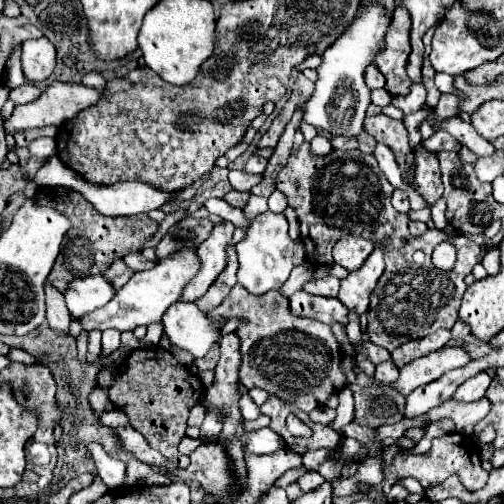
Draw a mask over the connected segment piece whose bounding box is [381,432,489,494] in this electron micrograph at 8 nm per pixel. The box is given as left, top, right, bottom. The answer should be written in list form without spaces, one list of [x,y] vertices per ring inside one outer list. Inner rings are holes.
[[[459,432],[435,438],[429,456],[421,456],[421,454],[403,456],[403,454],[397,454],[393,466],[385,466],[385,482],[381,484],[381,488],[383,488],[385,494],[389,494],[391,486],[399,478],[407,478],[407,476],[417,478],[423,486],[435,486],[435,484],[439,484],[439,482],[449,478],[451,474],[459,474],[463,484],[465,486],[473,486],[473,488],[483,488],[487,484],[487,478],[489,478],[487,470],[483,470],[483,466],[481,466],[481,460],[477,456],[475,444],[469,442],[469,438],[459,434]]]

